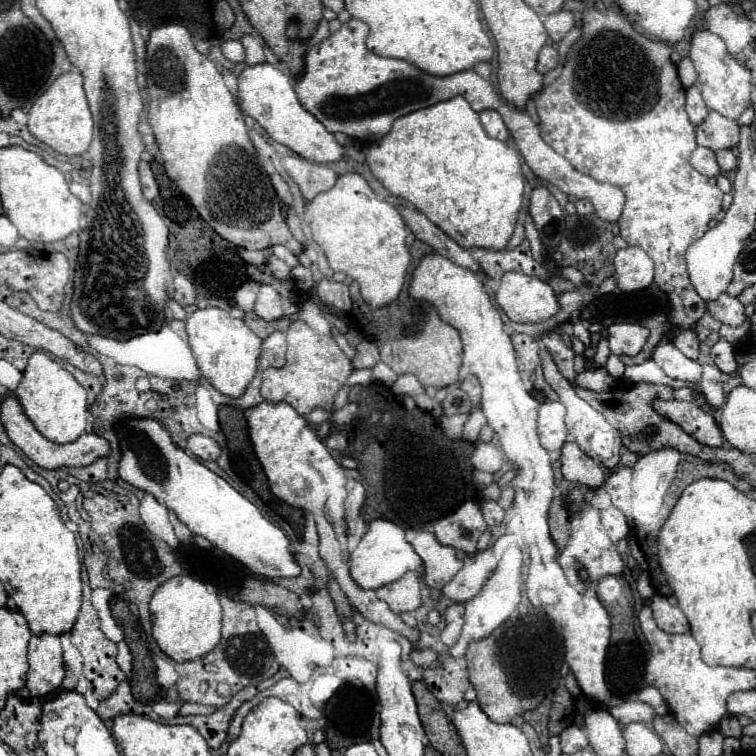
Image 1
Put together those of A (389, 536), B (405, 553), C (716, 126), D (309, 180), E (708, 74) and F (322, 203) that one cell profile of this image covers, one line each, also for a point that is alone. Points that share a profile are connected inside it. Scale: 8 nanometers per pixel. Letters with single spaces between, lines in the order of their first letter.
A B
C
D
E
F

